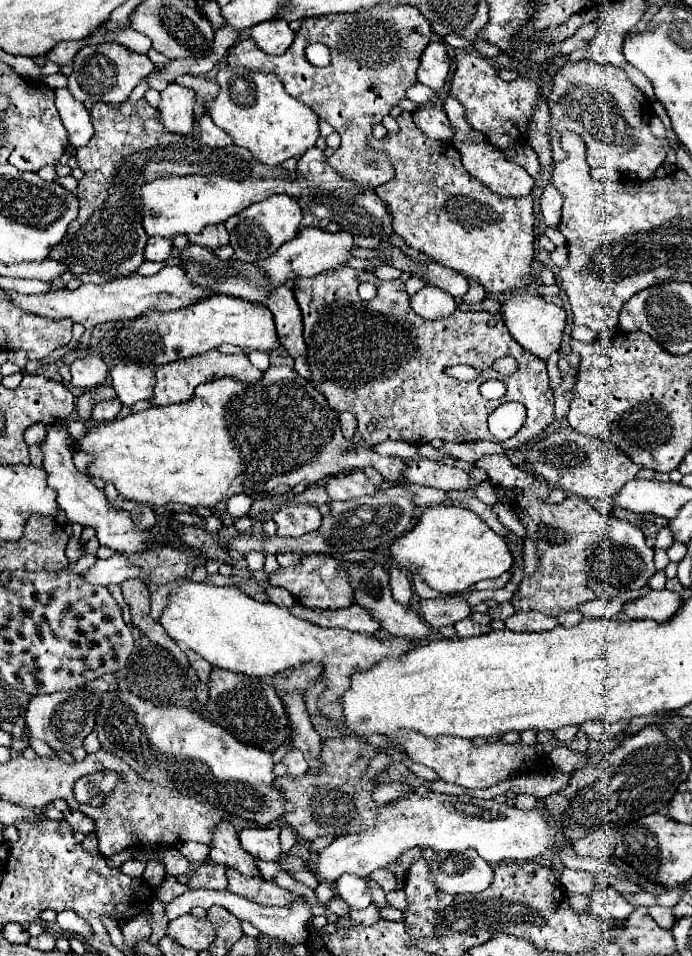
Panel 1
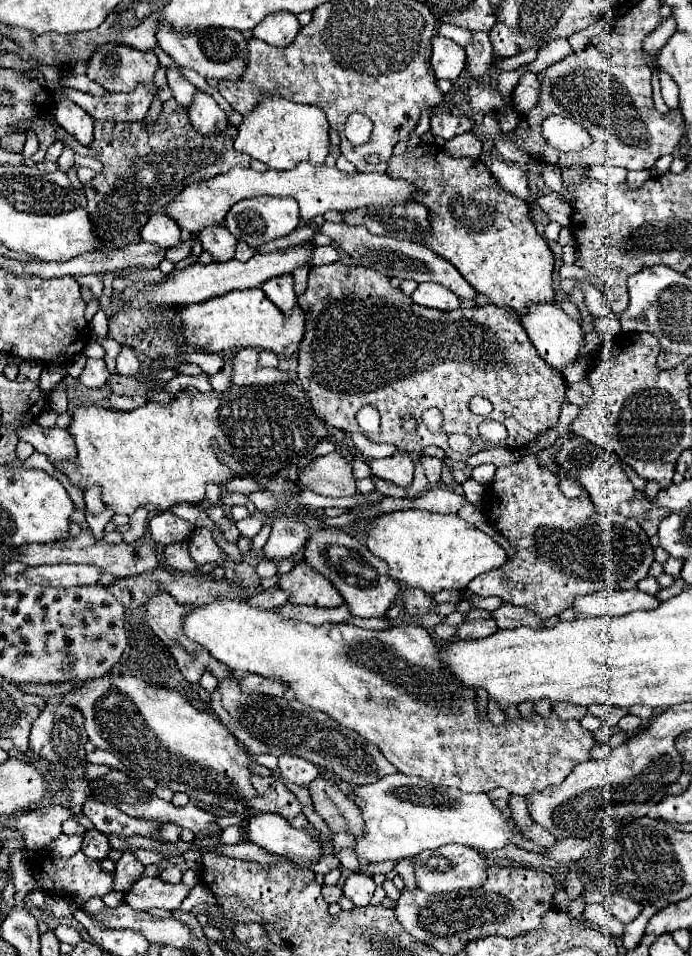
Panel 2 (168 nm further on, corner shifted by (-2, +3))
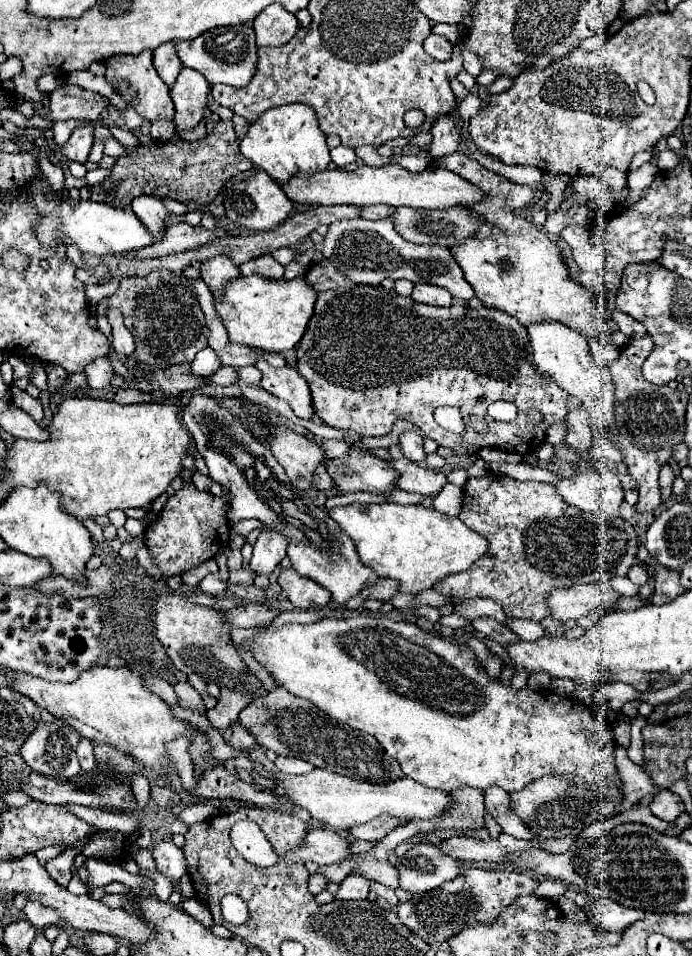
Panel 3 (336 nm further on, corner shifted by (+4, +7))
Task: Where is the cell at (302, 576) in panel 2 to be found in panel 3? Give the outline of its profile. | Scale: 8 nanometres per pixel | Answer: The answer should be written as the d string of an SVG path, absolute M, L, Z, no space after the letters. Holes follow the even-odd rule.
M287 568L279 574L279 586L287 594L289 602L303 610L323 608L331 600L329 590L305 576L299 576L293 568Z

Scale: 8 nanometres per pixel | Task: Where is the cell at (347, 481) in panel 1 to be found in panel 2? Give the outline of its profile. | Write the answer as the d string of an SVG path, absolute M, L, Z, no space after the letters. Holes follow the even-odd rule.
M333 452L333 454L327 454L327 456L321 456L321 458L317 458L309 468L303 468L301 472L299 472L299 482L305 486L305 488L309 488L309 490L313 490L313 492L317 492L317 494L321 494L321 496L355 496L357 494L357 486L355 486L355 476L353 476L353 468L351 468L351 464L341 456L341 454L337 454L337 452Z

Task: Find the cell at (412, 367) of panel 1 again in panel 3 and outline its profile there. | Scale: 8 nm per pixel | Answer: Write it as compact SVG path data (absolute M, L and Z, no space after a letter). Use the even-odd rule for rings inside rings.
M327 260L313 264L307 270L307 280L317 290L317 304L309 328L297 346L297 370L309 382L315 414L329 426L355 430L359 436L387 436L395 420L407 418L439 446L471 446L475 450L489 446L527 456L537 452L545 442L549 426L565 422L565 392L553 382L553 378L535 370L529 354L527 328L523 328L513 316L495 308L473 310L467 306L441 308L417 304L411 298L399 296L395 290L385 290L383 286L355 284ZM495 400L513 402L517 406L517 418L509 424L495 422L487 414L487 406ZM437 406L457 406L465 422L471 414L479 414L489 422L491 430L489 434L483 434L483 442L471 428L467 428L463 436L447 432L433 418ZM533 408L545 414L541 424L533 424L525 418L525 412Z

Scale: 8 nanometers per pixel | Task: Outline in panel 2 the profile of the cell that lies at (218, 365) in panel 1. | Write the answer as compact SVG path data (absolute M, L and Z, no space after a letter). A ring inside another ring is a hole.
M241 348L233 354L233 372L231 382L237 386L267 386L277 382L287 382L289 376L285 372L279 372L277 368L261 368L259 366L257 350L253 348Z

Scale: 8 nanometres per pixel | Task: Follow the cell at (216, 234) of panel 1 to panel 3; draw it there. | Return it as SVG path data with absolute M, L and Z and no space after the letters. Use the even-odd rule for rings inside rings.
M215 256L201 262L201 278L211 292L221 292L237 276L241 276L239 268L229 260L229 256Z

